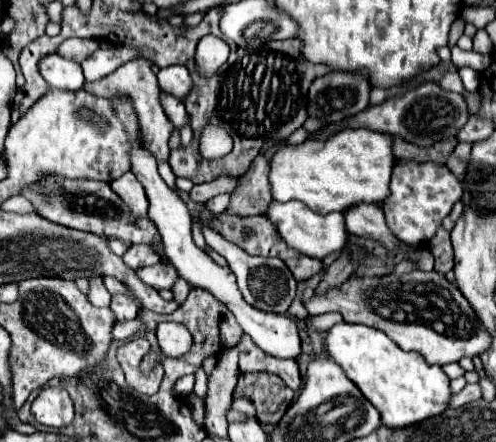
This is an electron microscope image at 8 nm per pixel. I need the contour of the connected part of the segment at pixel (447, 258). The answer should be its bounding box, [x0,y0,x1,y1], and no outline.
[431,201,463,273]

